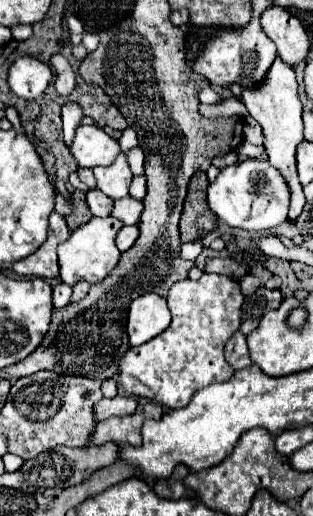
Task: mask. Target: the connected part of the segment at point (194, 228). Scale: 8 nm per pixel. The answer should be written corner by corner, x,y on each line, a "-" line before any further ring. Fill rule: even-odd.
205,171
195,173
189,185
189,193
185,197
185,207
179,223
183,243
203,239
209,231
217,227
217,217
211,213
207,205
207,187
209,187
209,181

